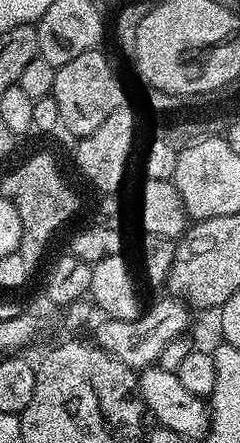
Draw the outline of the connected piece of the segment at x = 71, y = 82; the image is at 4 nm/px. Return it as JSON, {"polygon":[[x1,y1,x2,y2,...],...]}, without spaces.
{"polygon":[[102,51,77,54,73,62,65,62,65,66,55,69,55,81,50,96,56,100,57,114,61,128,74,138,87,136,109,114,113,114,124,103,123,88,111,69,111,64,102,56]]}

